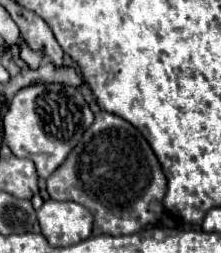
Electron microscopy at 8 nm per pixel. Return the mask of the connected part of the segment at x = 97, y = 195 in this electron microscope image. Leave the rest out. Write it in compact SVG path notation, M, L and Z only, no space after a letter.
M101 110L67 160L47 178L47 192L53 200L83 204L95 218L93 236L121 236L139 232L159 220L167 178L143 134L127 120Z

